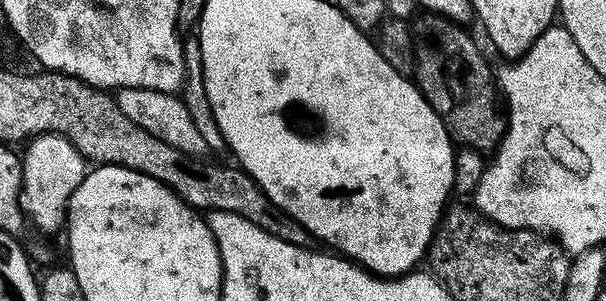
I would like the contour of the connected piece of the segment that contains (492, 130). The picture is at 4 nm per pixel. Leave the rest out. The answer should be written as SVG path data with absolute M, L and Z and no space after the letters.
M420 16L413 21L412 37L415 56L413 77L422 97L437 110L451 137L459 145L467 144L470 148L479 148L482 152L488 151L487 153L497 149L506 132L507 121L499 97L498 100L494 97L496 80L492 68L490 72L477 42L465 32L467 29L463 25L447 16Z

